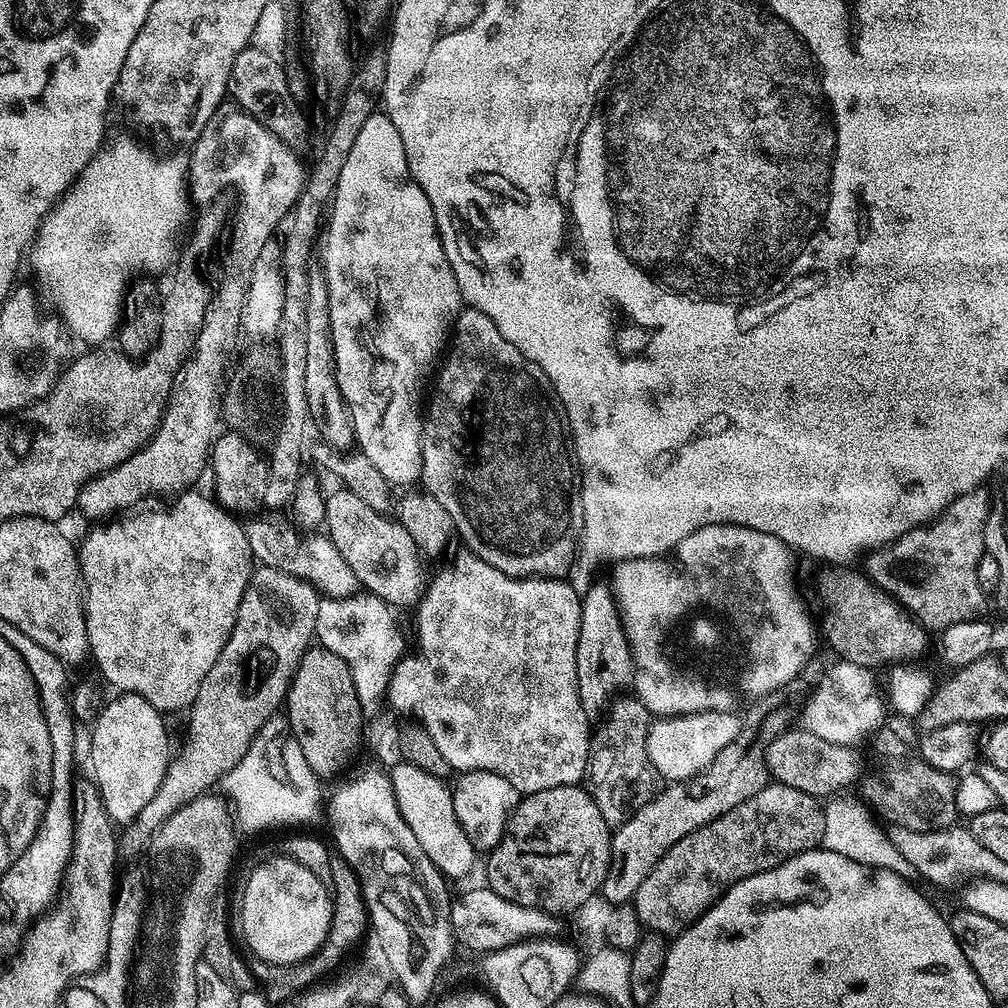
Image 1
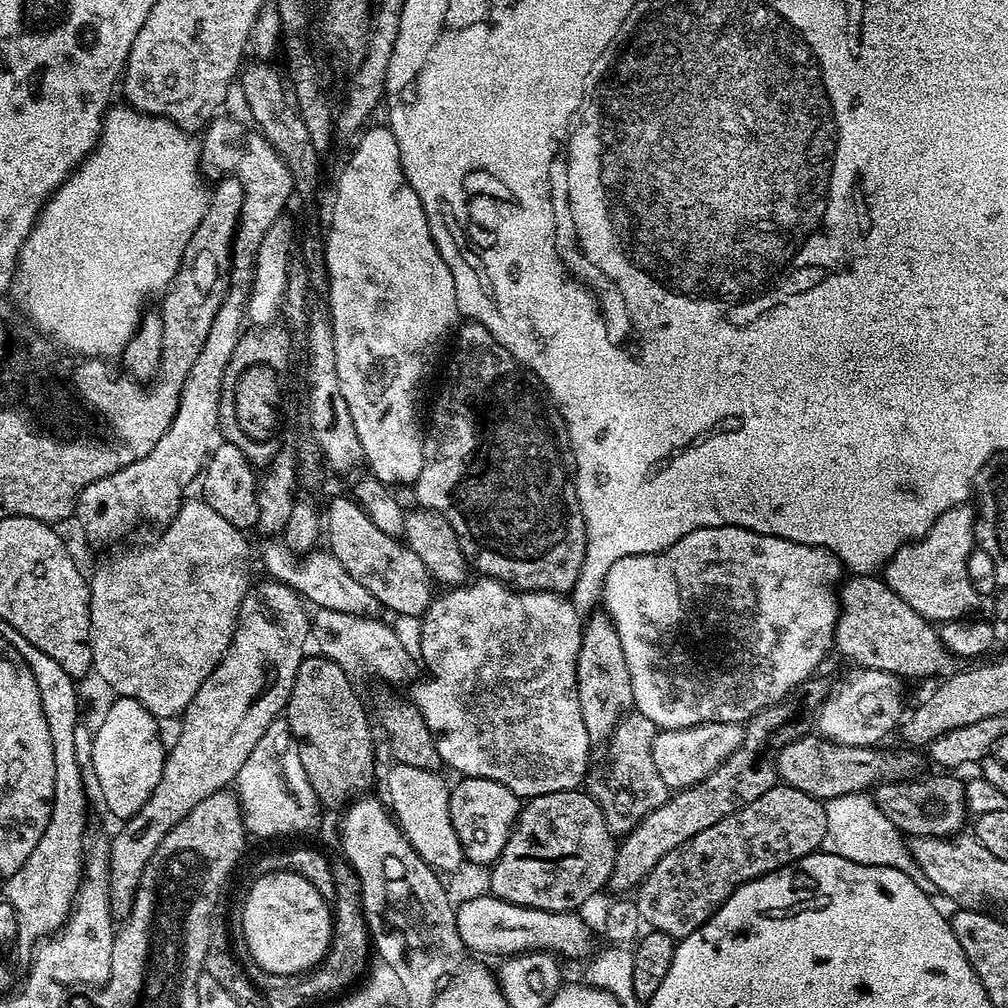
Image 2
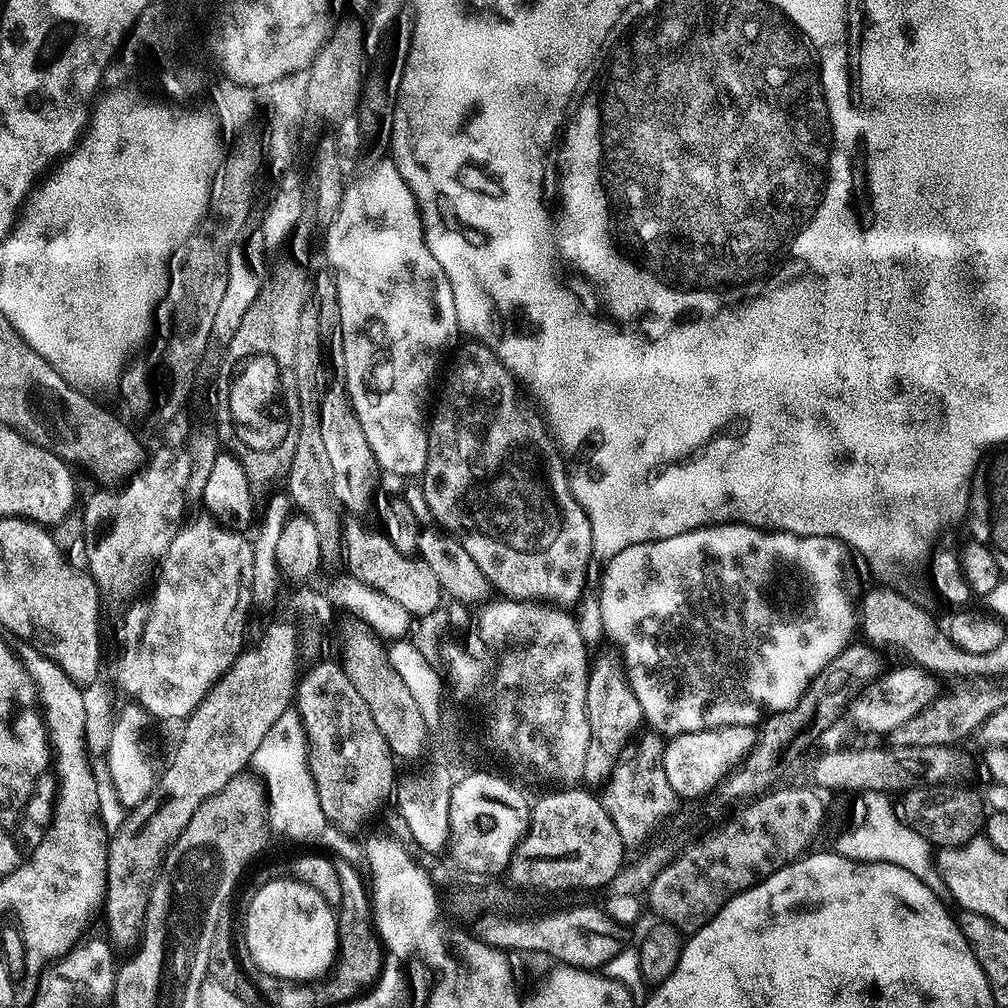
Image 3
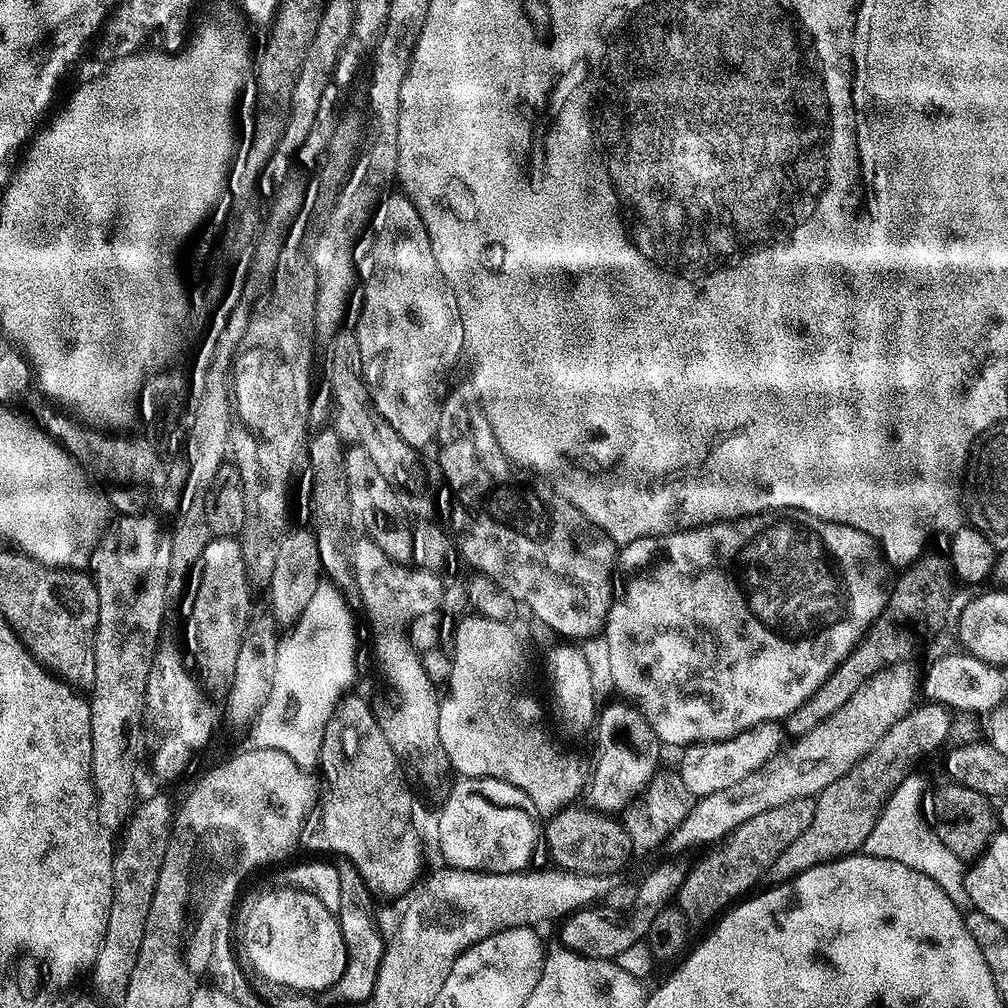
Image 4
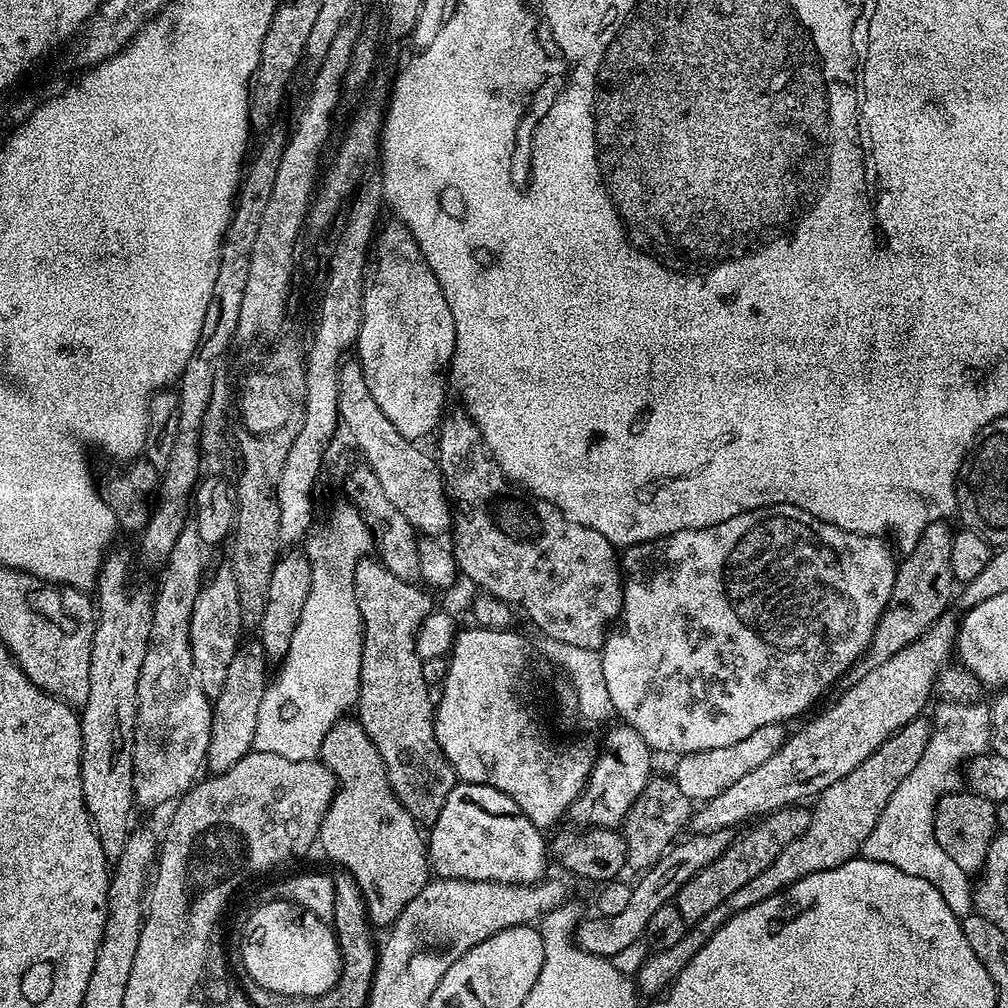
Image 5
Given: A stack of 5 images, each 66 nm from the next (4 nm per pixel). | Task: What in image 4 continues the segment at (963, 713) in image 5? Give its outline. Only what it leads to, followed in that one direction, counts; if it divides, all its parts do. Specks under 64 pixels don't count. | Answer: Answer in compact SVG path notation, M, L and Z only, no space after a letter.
M915 774L904 777L902 783L895 788L885 801L879 820L870 837L866 838L863 853L867 856L888 858L890 861L900 862L909 866L918 873L926 874L942 887L943 892L960 912L968 913L972 907L970 894L965 890L964 873L965 863L961 857L953 854L945 843L938 838L931 825L923 818L923 801L926 788L923 788L921 780Z

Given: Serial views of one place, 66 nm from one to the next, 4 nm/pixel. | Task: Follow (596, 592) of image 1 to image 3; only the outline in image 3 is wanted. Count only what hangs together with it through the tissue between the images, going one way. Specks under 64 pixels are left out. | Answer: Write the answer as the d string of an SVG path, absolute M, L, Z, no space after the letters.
M619 659L600 660L591 665L588 673L588 690L586 694L586 708L590 722L590 750L586 750L586 766L584 767L583 783L604 786L612 777L624 747L632 740L632 735L639 730L640 724L645 723L644 711L634 698L634 690L628 685L628 678L624 674L624 665Z

